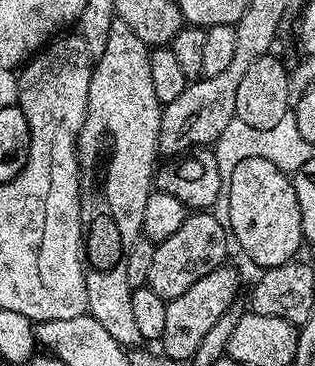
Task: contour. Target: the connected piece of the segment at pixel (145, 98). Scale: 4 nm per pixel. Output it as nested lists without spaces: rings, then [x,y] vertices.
[[[114,18],[112,25],[108,29],[108,45],[104,45],[104,53],[93,64],[90,73],[90,84],[88,85],[88,109],[84,117],[84,125],[78,134],[78,168],[80,169],[80,213],[82,214],[82,233],[84,236],[84,262],[86,265],[86,292],[88,293],[88,301],[86,309],[89,315],[96,317],[96,321],[100,321],[100,325],[104,325],[104,329],[108,329],[108,333],[112,333],[112,337],[116,337],[116,341],[121,347],[134,349],[143,342],[140,337],[140,329],[136,329],[136,320],[132,314],[132,289],[128,285],[128,253],[132,249],[132,245],[136,245],[136,241],[142,235],[142,222],[144,221],[144,204],[148,202],[150,192],[154,187],[154,173],[160,162],[160,152],[158,149],[158,138],[160,137],[160,117],[162,116],[163,103],[158,100],[152,86],[152,76],[148,61],[150,60],[151,48],[144,41],[140,41],[132,33],[132,29],[124,23],[124,21]]]

